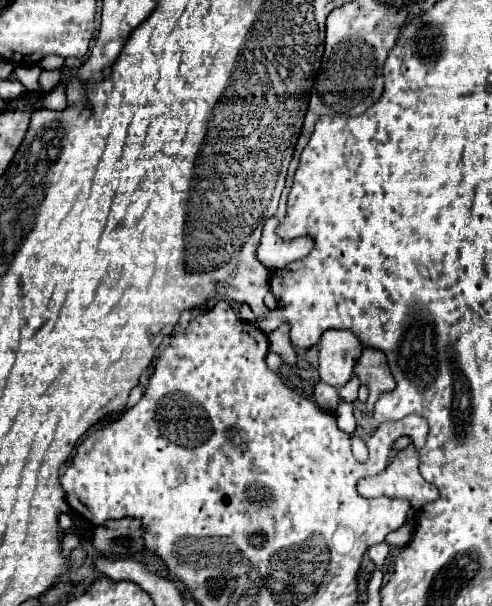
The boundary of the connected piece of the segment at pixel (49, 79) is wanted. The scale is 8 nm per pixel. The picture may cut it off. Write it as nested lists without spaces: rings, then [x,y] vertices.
[[[41,71],[41,77],[39,77],[39,91],[41,93],[47,93],[55,87],[55,83],[59,81],[61,73],[59,71]]]

